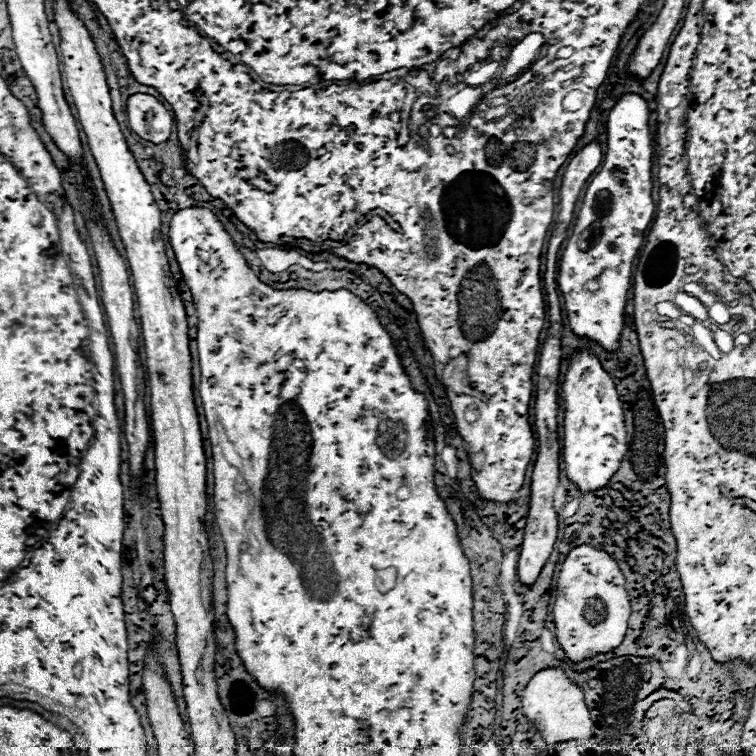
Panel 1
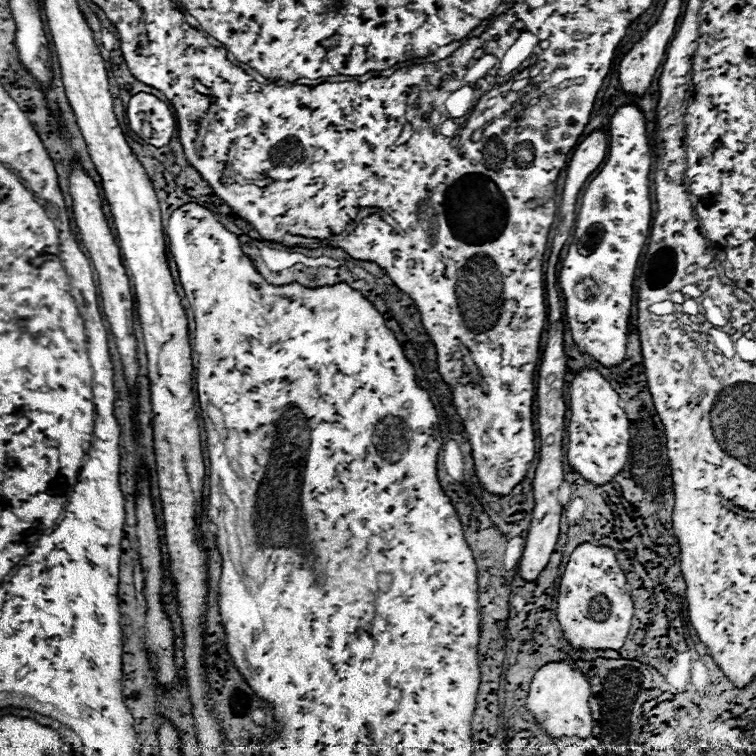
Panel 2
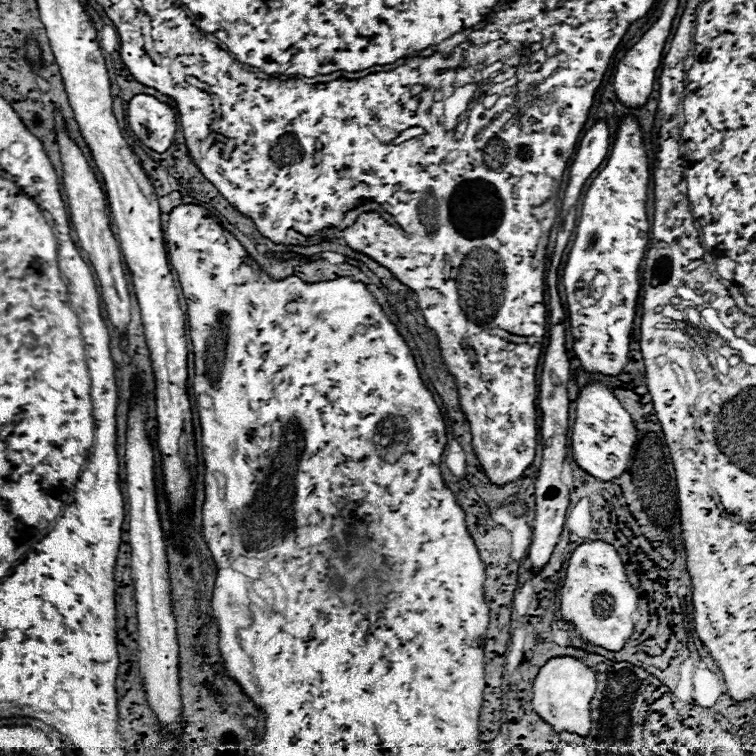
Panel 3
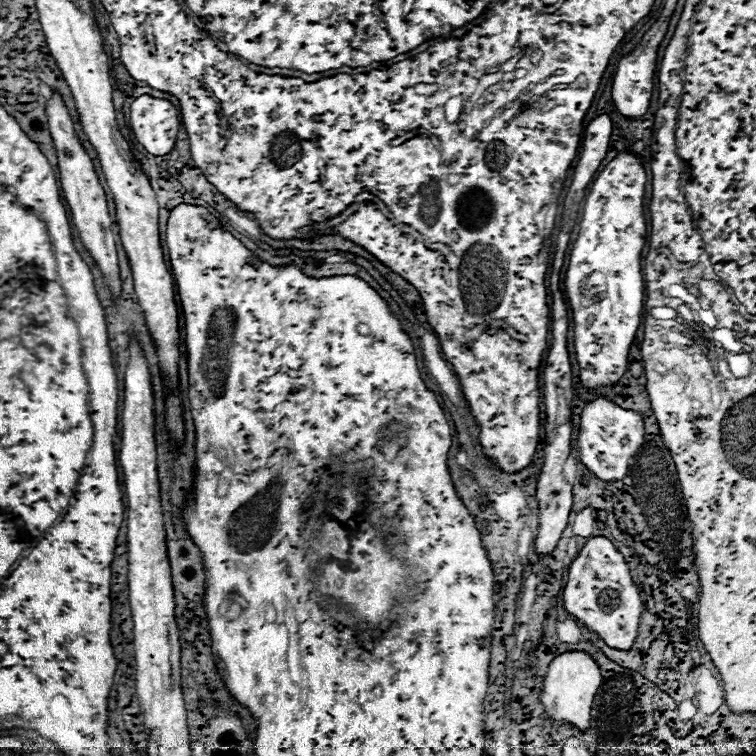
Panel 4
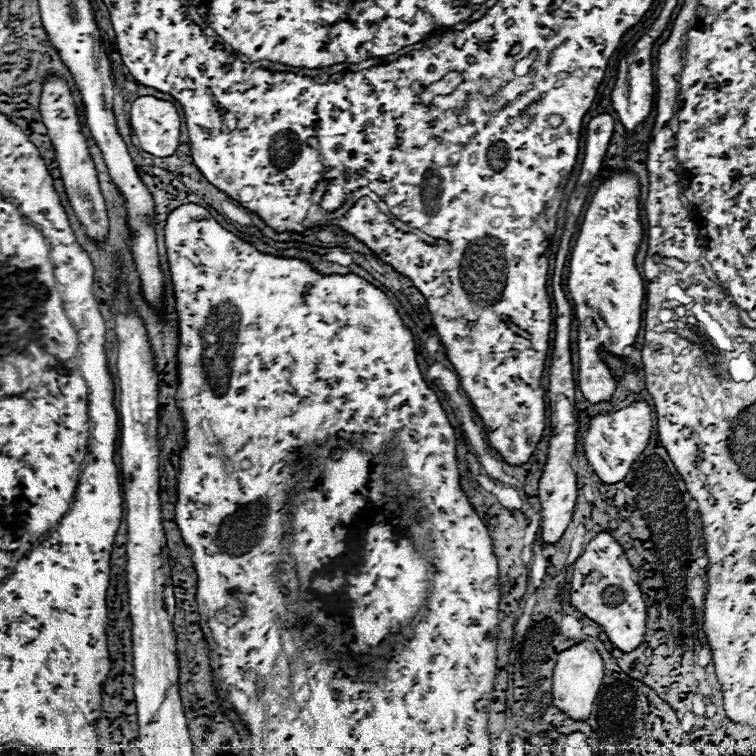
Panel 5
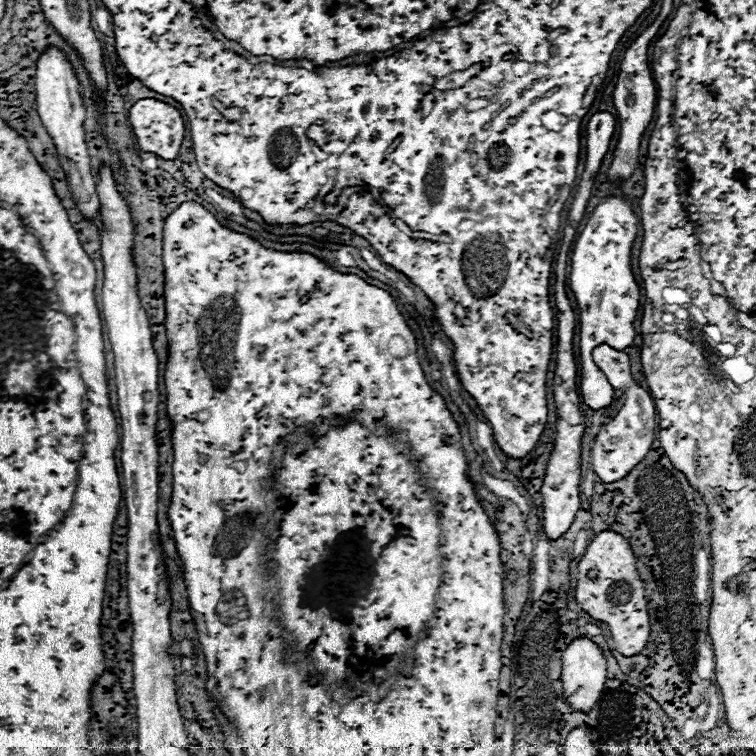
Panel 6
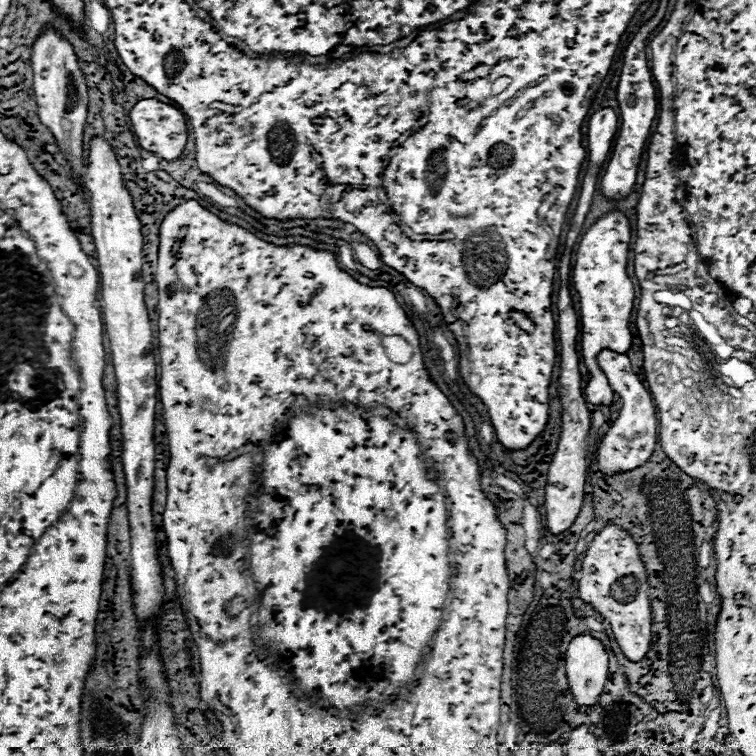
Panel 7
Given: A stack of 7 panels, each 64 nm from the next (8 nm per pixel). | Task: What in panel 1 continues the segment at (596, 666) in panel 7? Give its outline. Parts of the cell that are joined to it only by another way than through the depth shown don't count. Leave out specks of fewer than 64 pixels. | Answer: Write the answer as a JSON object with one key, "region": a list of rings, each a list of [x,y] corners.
{"region":[[[546,668],[532,676],[522,694],[522,712],[534,724],[534,728],[540,732],[548,746],[578,742],[592,736],[594,724],[584,704],[582,688],[574,686],[560,668]]]}

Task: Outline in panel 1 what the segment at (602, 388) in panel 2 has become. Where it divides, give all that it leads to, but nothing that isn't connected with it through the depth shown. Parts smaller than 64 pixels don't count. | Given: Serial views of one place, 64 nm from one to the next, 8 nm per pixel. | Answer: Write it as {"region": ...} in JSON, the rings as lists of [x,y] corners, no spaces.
{"region":[[[586,348],[576,350],[568,358],[568,368],[564,374],[562,390],[562,408],[564,408],[564,442],[562,442],[562,462],[566,478],[584,494],[604,488],[610,478],[620,468],[622,456],[626,454],[626,428],[624,414],[618,400],[618,392],[610,374],[602,368],[600,358]]]}

